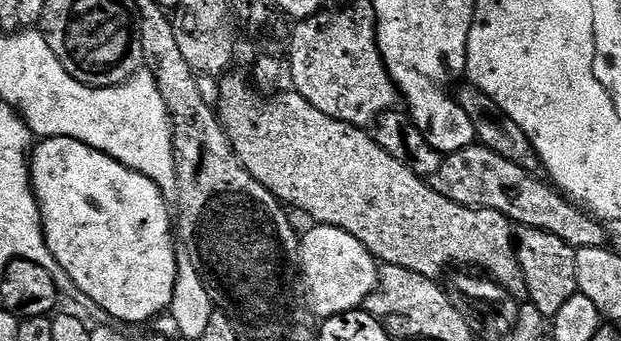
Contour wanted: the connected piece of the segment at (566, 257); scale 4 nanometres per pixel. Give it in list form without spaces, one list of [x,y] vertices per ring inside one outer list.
[[[524,227],[517,229],[516,247],[520,270],[524,270],[524,282],[528,282],[529,303],[534,304],[536,310],[540,310],[540,314],[544,314],[548,318],[560,314],[560,310],[564,310],[564,306],[568,303],[568,298],[579,295],[578,279],[576,278],[576,250],[560,238],[556,238],[556,234]]]

